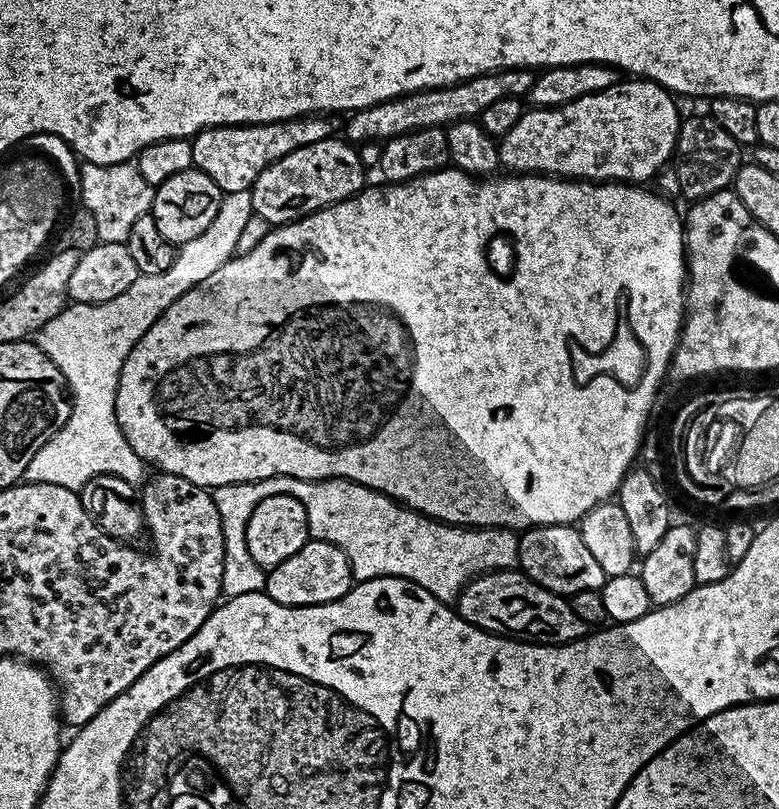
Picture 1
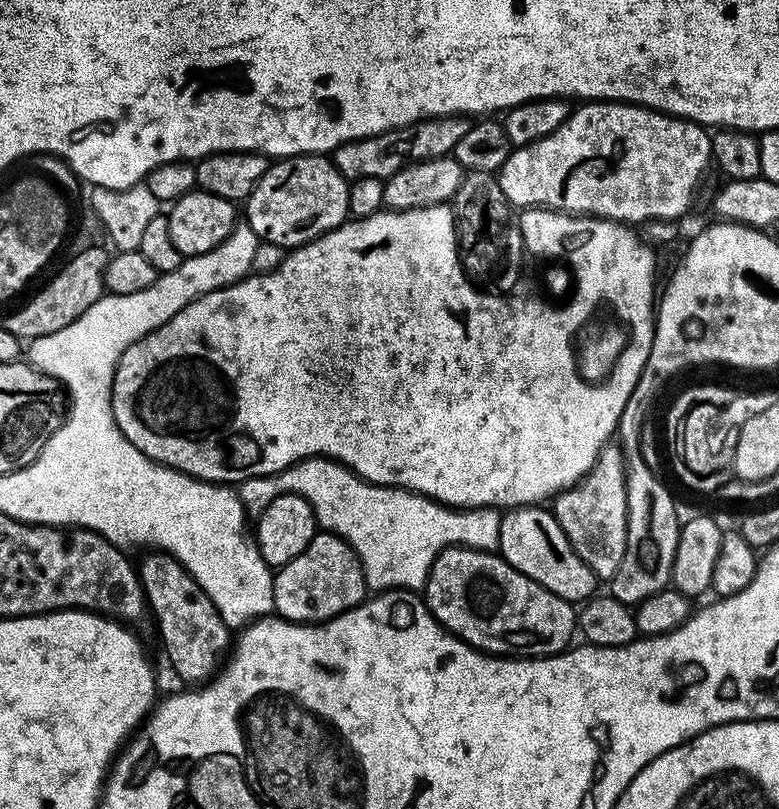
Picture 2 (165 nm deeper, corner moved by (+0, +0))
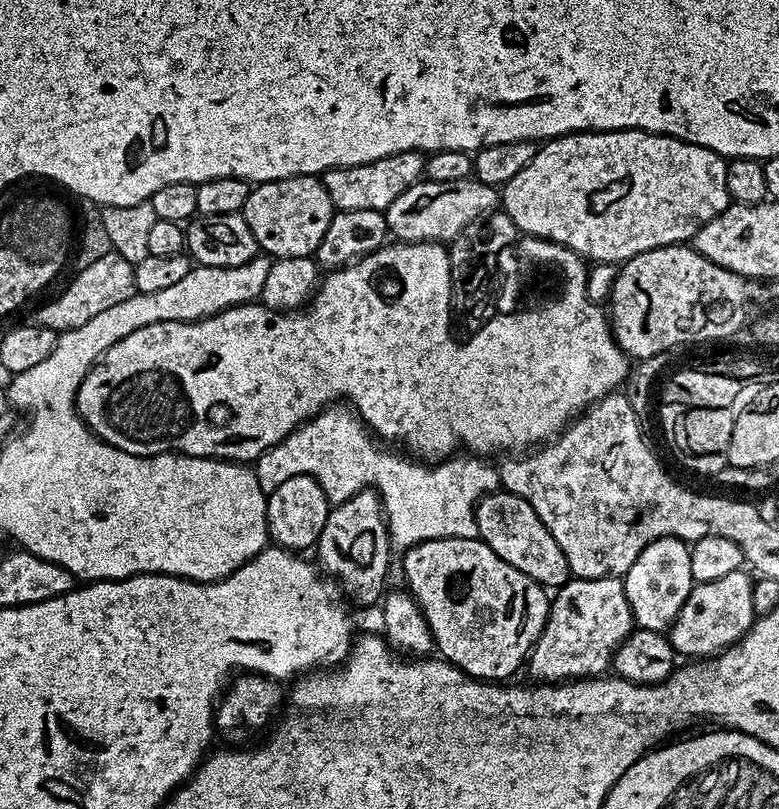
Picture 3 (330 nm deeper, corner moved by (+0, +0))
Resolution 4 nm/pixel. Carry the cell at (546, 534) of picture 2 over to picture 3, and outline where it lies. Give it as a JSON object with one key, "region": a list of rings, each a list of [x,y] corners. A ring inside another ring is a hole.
{"region":[[[503,490],[491,492],[477,502],[476,521],[478,537],[484,540],[486,546],[490,546],[498,558],[510,563],[515,570],[528,574],[534,582],[548,590],[555,590],[570,578],[566,554],[562,554],[558,542],[554,542],[550,530],[542,526],[542,518],[534,514],[534,506],[530,506],[526,498],[518,498],[518,494]]]}

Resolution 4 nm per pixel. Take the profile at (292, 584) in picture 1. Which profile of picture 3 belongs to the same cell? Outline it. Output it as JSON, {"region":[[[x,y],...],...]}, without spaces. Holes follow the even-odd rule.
{"region":[[[375,490],[354,494],[346,502],[335,505],[322,526],[320,539],[314,545],[319,567],[341,589],[348,591],[347,599],[353,605],[372,604],[385,595],[384,583],[388,580],[388,559],[394,555],[388,539],[388,521],[384,519],[384,505]]]}

